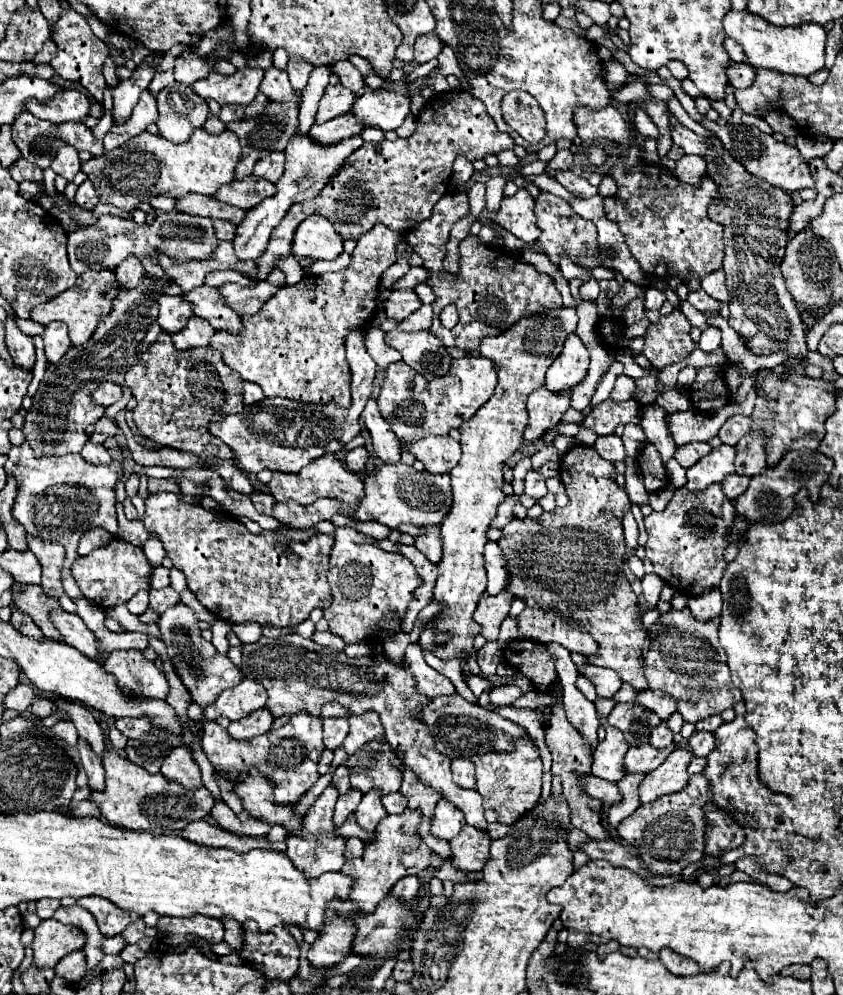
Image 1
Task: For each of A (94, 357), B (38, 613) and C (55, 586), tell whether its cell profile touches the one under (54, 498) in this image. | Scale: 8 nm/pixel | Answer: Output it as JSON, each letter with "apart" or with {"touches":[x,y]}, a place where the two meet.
{"A":{"touches":[47,455]},"B":"apart","C":{"touches":[50,541]}}

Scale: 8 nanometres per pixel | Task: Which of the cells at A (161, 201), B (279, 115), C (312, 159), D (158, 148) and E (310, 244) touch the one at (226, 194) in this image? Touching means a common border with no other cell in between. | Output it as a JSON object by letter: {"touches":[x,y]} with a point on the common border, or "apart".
{"A":"apart","B":{"touches":[243,176]},"C":{"touches":[264,199]},"D":{"touches":[221,185]},"E":"apart"}

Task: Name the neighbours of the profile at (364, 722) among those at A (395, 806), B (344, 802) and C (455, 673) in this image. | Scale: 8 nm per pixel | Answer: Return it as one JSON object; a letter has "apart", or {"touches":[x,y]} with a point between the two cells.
{"A":"apart","B":"apart","C":"apart"}

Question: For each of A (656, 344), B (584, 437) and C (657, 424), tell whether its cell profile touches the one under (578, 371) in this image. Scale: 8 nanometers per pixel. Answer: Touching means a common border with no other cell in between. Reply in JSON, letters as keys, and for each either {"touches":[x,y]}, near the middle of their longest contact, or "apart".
{"A":"apart","B":"apart","C":"apart"}

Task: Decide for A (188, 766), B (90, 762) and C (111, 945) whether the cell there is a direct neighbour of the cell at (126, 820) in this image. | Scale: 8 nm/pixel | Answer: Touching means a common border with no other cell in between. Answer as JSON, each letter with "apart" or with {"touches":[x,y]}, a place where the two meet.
{"A":{"touches":[178,782]},"B":{"touches":[105,779]},"C":"apart"}

